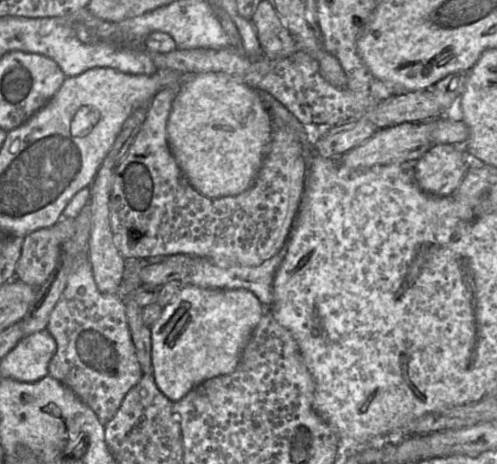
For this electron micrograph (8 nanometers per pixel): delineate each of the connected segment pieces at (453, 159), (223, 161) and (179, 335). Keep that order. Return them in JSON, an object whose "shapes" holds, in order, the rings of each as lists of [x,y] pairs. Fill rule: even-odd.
{"shapes":[[[[434,144],[414,163],[419,188],[435,197],[450,196],[466,175],[471,158],[456,144]]],[[[222,72],[185,76],[173,100],[166,132],[169,149],[188,182],[202,195],[221,198],[251,187],[271,141],[271,114],[255,89]]],[[[181,285],[150,327],[153,376],[159,390],[174,403],[201,383],[232,373],[265,309],[255,294],[246,289]]]]}

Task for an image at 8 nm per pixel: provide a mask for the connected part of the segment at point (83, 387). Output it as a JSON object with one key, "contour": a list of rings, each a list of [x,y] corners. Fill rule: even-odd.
{"contour":[[[88,255],[70,272],[46,329],[57,343],[48,375],[73,390],[105,425],[113,418],[126,394],[140,381],[143,372],[123,298],[120,293],[108,294],[98,289]]]}

